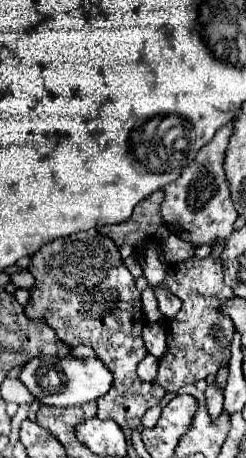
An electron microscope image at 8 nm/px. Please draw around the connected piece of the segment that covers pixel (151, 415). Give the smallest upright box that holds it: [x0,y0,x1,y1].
[141,394,175,428]

